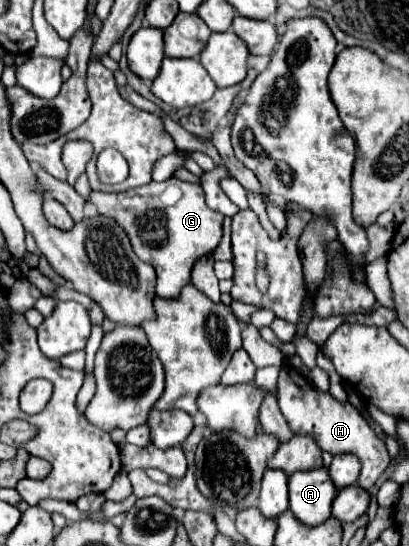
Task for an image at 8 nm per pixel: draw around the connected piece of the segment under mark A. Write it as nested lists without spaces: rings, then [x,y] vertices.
[[[326,467],[292,473],[288,479],[288,489],[290,511],[300,523],[314,527],[330,519],[330,505],[336,497],[336,487]]]

